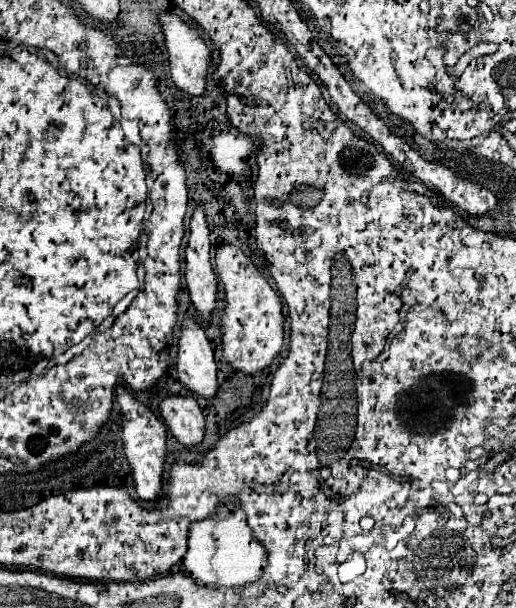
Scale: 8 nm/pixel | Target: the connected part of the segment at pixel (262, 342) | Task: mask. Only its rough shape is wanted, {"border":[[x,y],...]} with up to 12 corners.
{"border":[[232,245],[216,251],[226,289],[224,359],[266,369],[284,343],[282,301]]}

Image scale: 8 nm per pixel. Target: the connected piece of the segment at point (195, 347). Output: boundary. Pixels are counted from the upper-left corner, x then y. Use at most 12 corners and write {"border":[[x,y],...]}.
{"border":[[186,319],[178,379],[190,395],[214,399],[216,361],[204,329]]}

